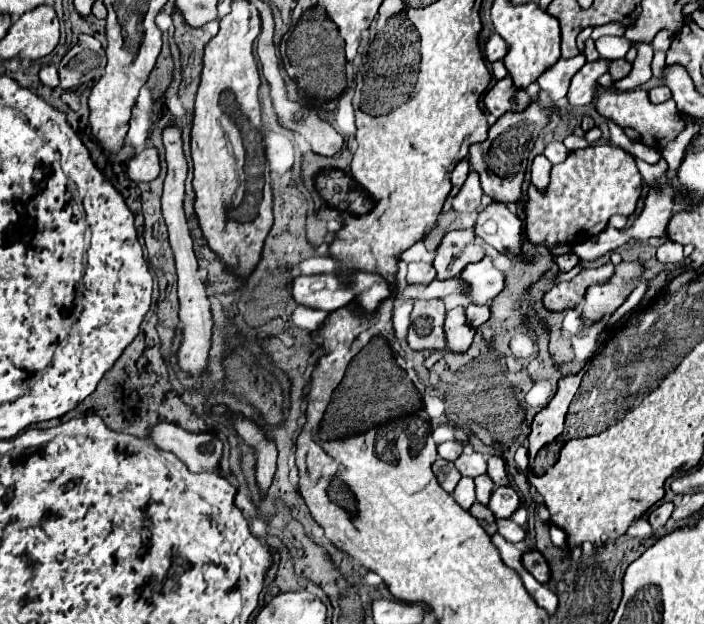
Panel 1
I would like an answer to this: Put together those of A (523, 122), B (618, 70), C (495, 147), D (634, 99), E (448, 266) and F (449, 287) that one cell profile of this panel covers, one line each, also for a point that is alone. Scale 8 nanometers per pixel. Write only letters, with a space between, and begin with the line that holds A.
A C
B
D
E
F

